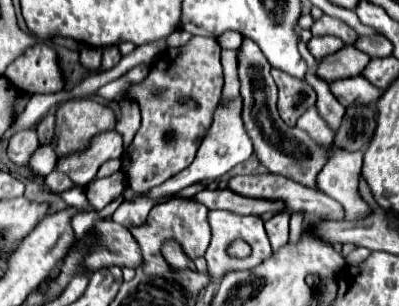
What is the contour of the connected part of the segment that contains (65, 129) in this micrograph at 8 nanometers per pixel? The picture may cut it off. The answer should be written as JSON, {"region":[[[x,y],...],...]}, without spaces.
{"region":[[[73,99],[61,103],[55,119],[55,137],[51,145],[57,155],[83,149],[95,133],[113,129],[117,125],[113,109],[91,99]]]}

